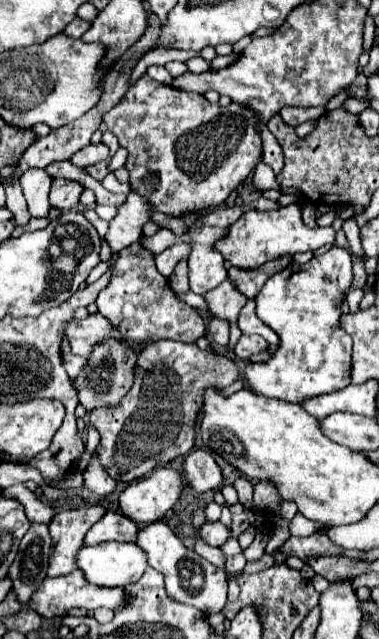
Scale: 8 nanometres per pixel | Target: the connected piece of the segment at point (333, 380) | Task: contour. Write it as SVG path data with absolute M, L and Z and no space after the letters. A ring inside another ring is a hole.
M333 246L303 266L289 264L269 278L255 298L257 316L279 334L281 346L265 364L257 362L245 368L249 388L299 404L309 396L329 394L351 384L351 338L339 326L339 306L351 280L351 254L341 246Z

